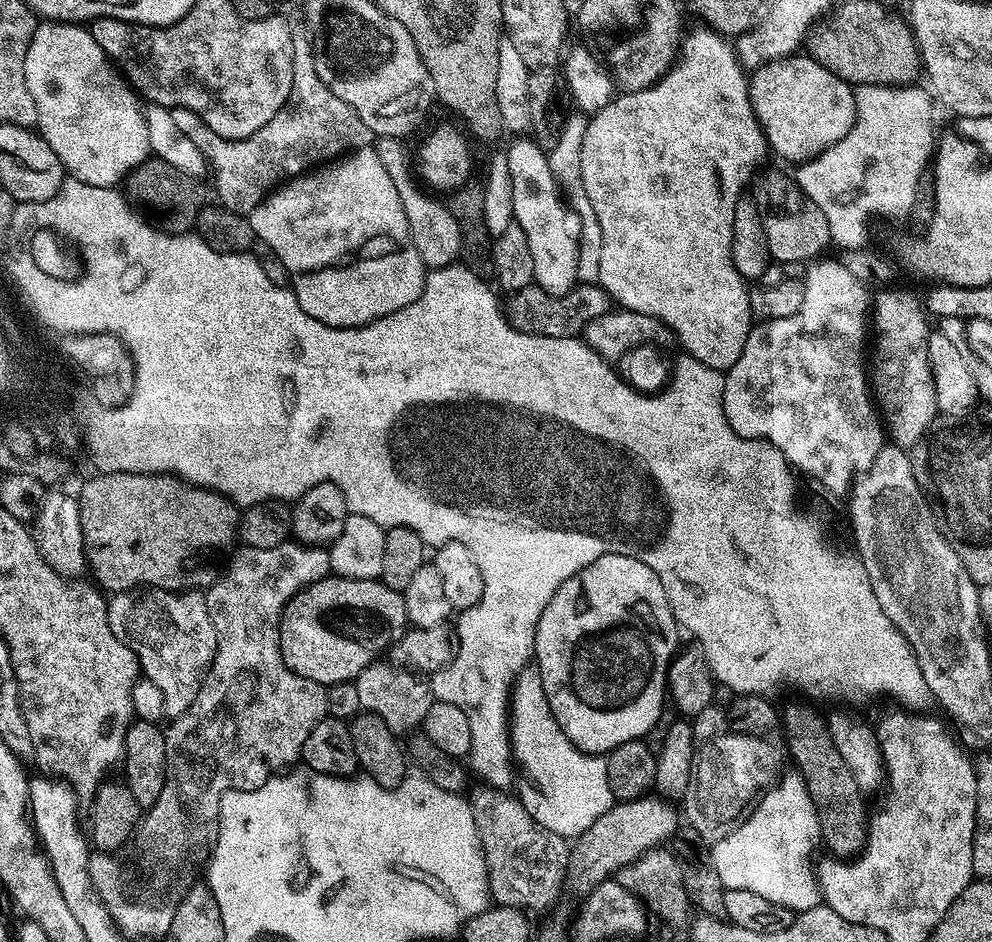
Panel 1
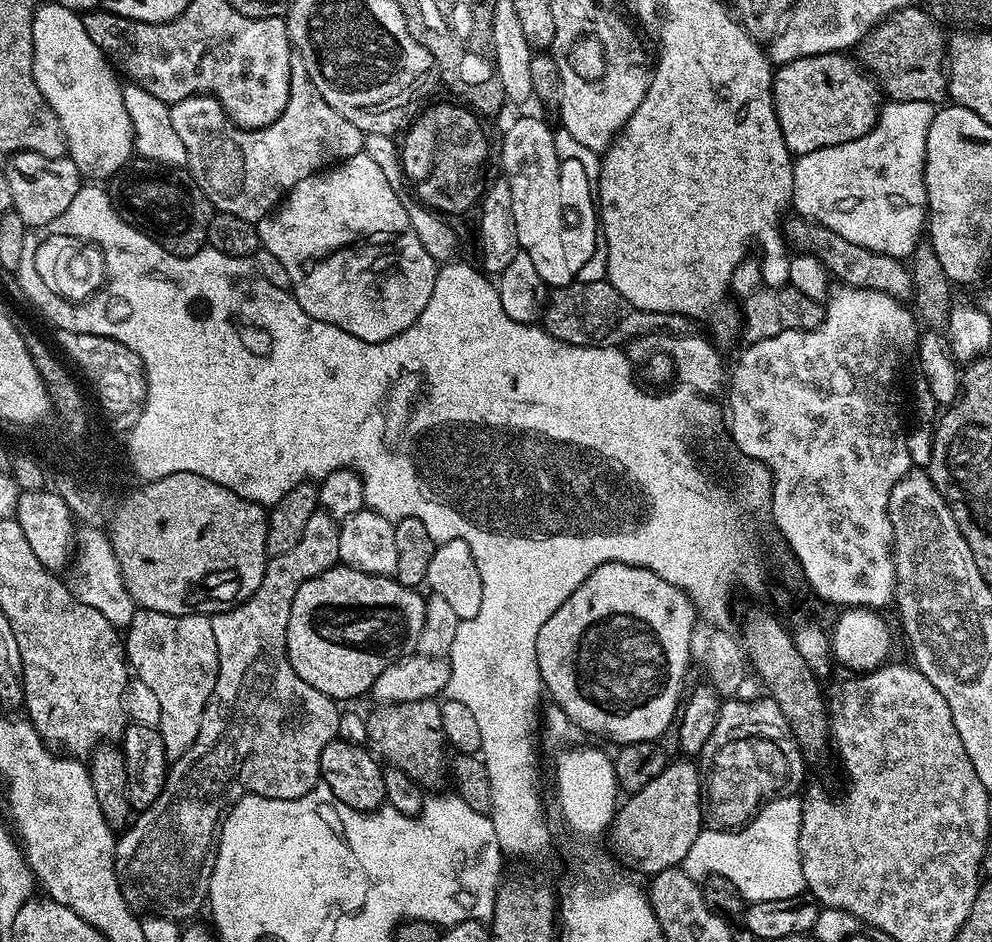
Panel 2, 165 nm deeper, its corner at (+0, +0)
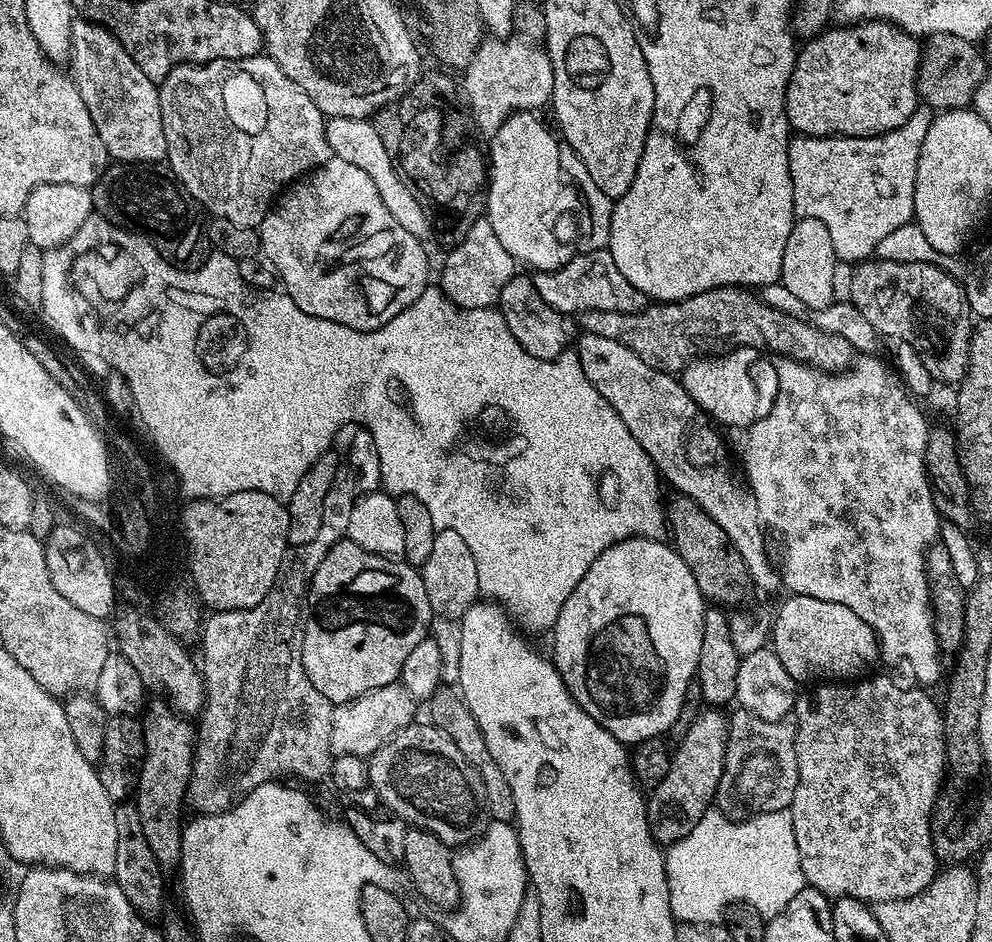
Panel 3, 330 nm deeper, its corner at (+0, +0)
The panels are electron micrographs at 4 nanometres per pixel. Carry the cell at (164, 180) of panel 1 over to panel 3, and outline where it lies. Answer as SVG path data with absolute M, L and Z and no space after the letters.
M112 162L104 169L104 173L97 178L92 185L92 207L105 220L116 224L119 228L127 228L129 232L134 232L141 236L143 240L148 240L160 251L160 255L169 264L175 264L178 268L195 270L204 267L204 261L210 255L210 245L208 242L208 230L202 209L193 196L186 191L180 181L172 175L171 171L155 163L141 164L139 162Z

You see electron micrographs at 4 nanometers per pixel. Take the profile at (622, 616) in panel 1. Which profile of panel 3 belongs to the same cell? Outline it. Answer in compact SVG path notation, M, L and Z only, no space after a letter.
M631 536L628 540L617 540L614 546L602 550L602 554L598 554L598 558L594 558L590 570L586 570L586 574L582 574L582 582L578 582L578 586L574 586L570 598L566 598L555 624L550 629L550 637L552 636L550 659L555 664L562 682L578 702L578 706L582 706L582 710L586 710L586 714L590 714L590 718L594 718L594 722L598 722L603 728L610 730L610 734L614 734L614 738L618 738L625 746L635 746L643 740L663 737L665 735L663 732L668 732L675 726L676 719L679 718L680 711L684 708L688 687L693 687L694 684L698 654L702 651L702 622L704 621L705 607L704 595L698 590L698 582L694 582L694 574L690 570L690 566L686 566L686 562L682 562L682 558L671 543L647 540L645 536Z

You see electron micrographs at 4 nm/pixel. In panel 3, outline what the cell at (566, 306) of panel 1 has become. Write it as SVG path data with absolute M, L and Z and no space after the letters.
M736 286L712 288L685 300L648 306L634 313L590 310L580 313L578 321L584 332L610 338L626 346L626 350L634 350L642 362L654 367L660 364L660 360L668 360L668 364L672 364L672 360L683 360L687 364L694 356L692 339L695 336L720 336L724 342L736 336L733 345L740 340L752 340L752 348L761 350L767 349L769 344L776 352L784 348L785 357L825 370L843 369L853 359L854 349L841 336L826 333L807 319L788 316L764 303L759 295L751 296L748 292L751 291Z

